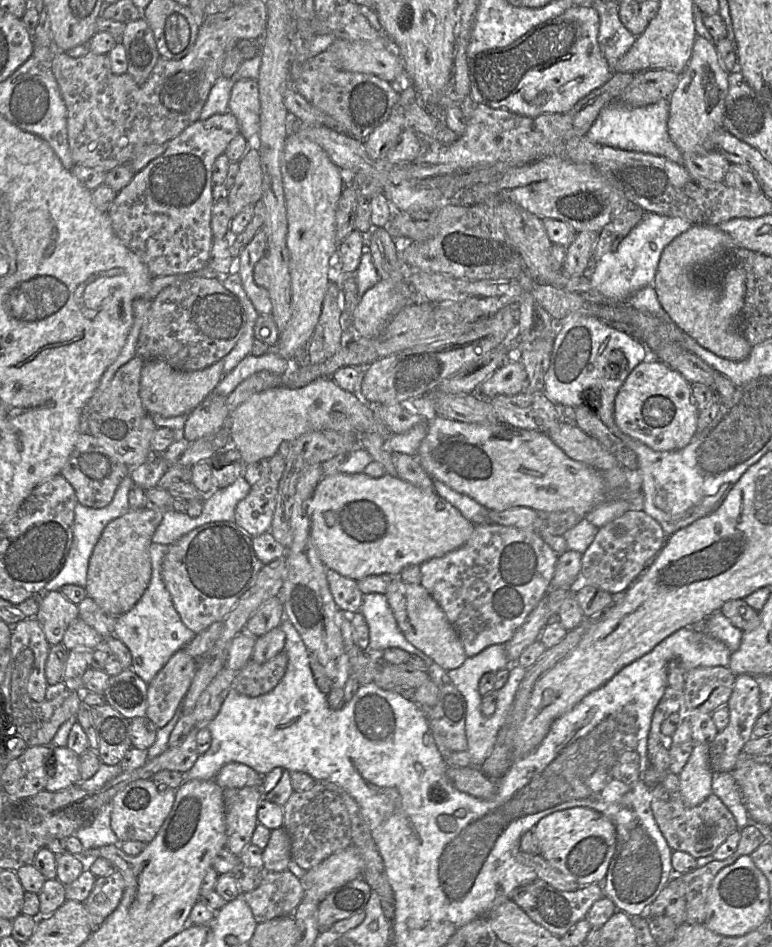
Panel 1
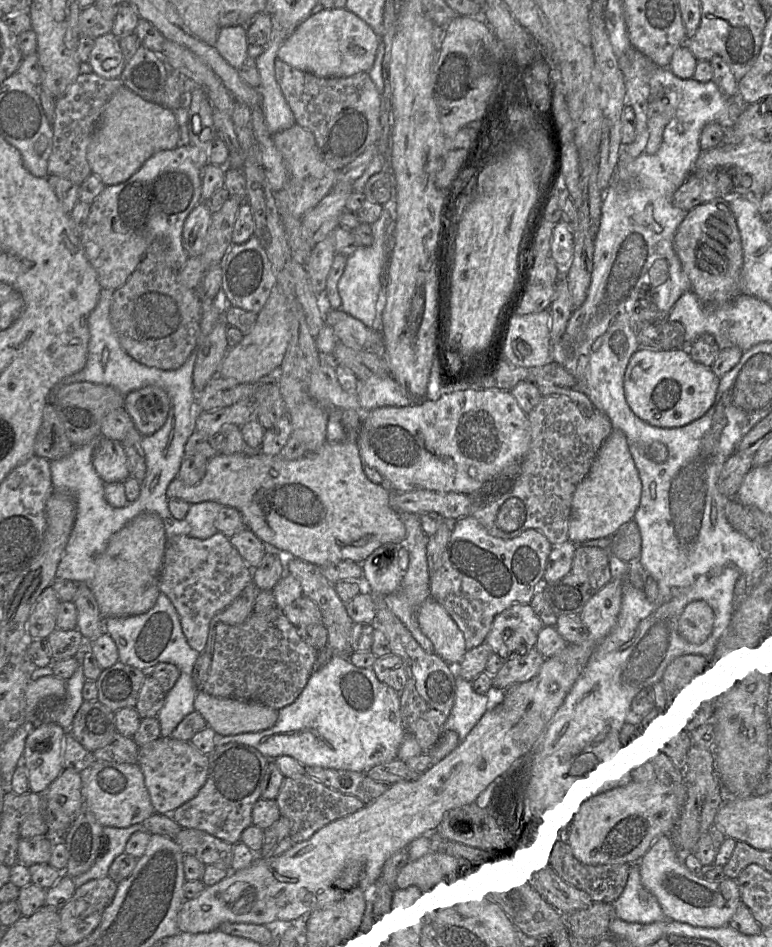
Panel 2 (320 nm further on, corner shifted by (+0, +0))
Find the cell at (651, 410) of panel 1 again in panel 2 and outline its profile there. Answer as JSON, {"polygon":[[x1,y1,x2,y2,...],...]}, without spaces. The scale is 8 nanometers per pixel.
{"polygon":[[638,349,630,358,624,375,624,394,633,413,660,428,688,425,712,407,720,379,711,367,694,361,687,350]]}

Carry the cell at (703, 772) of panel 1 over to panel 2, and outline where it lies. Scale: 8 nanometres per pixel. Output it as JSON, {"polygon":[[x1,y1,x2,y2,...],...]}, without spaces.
{"polygon":[[668,834,652,843,639,860,639,868,644,887,657,898,665,916,675,921,699,927,722,927,729,924,741,902,734,879,724,876,719,880,707,880,691,873]]}

